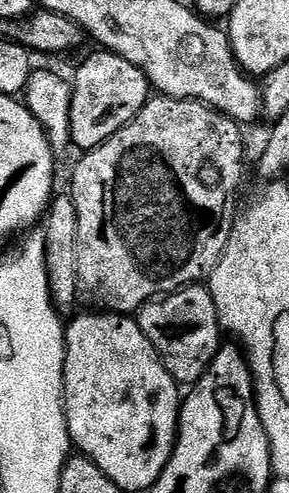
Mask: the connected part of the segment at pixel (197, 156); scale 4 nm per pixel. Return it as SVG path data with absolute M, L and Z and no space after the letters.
M154 95L124 128L116 131L116 135L112 135L100 147L79 156L82 158L74 169L74 182L68 189L68 195L76 203L78 220L78 295L83 302L86 300L90 304L87 306L98 311L134 315L159 295L175 293L178 289L205 282L212 276L230 241L230 232L234 230L236 210L239 208L238 188L242 185L242 129L243 126L239 122L217 113L211 105L206 105L203 101L184 101L180 97Z

